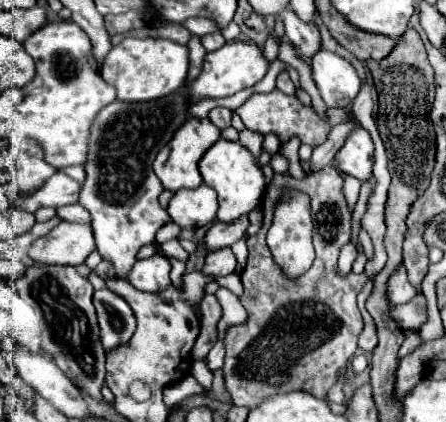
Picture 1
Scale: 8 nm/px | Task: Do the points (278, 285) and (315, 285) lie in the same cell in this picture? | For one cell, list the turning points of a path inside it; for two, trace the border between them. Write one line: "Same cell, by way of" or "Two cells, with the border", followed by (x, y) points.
Same cell, by way of (296, 297)

